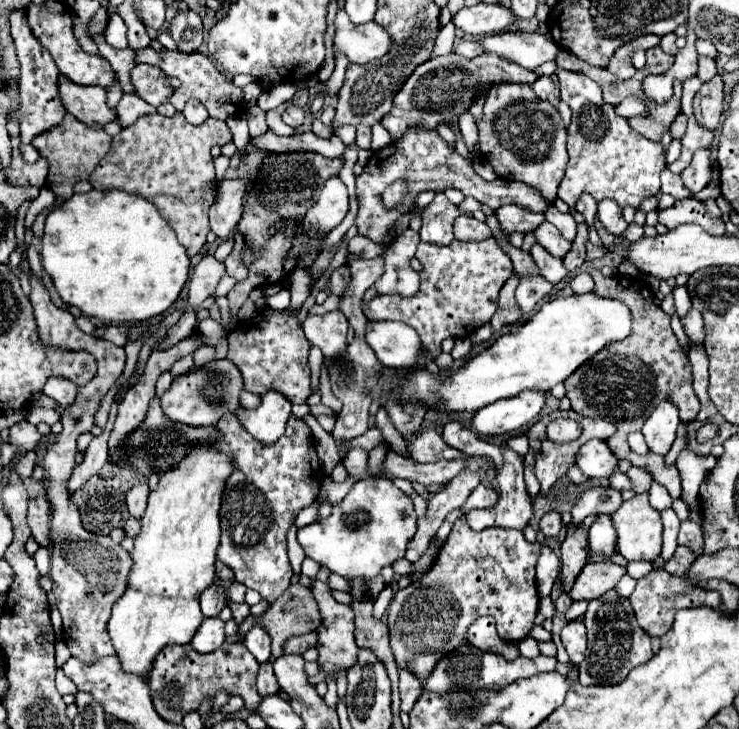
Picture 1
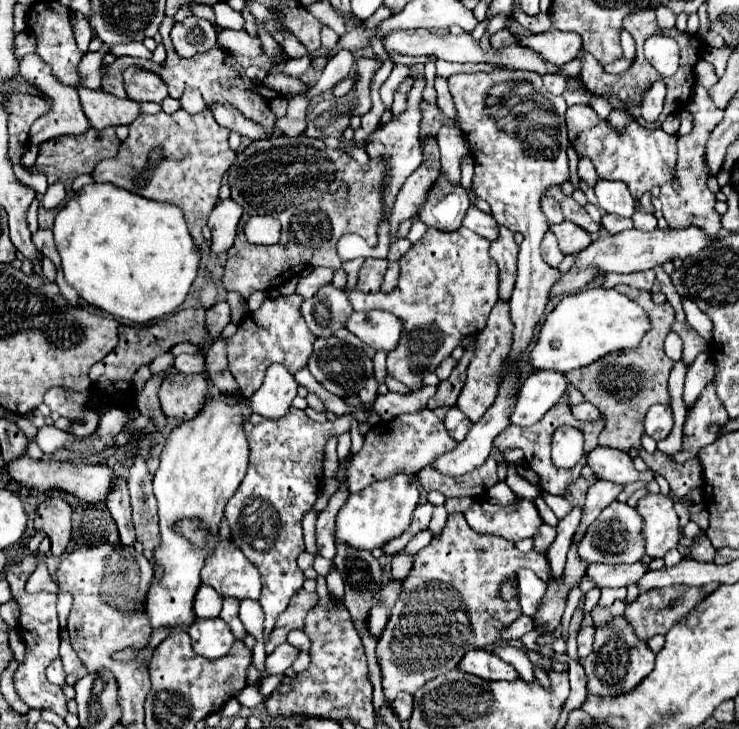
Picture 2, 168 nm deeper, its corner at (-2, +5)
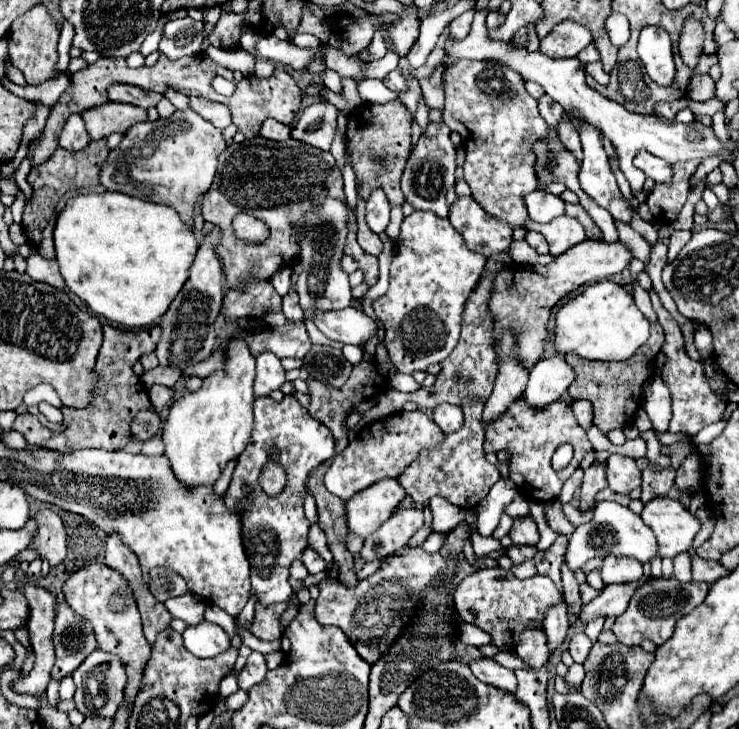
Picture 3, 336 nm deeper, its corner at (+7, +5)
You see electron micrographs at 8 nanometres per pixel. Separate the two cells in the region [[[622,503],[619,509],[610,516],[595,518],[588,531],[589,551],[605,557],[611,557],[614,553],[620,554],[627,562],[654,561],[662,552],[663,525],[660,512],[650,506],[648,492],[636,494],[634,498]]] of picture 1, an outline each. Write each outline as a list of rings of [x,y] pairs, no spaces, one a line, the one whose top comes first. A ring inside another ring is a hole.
[[[648,492],[636,494],[634,498],[622,503],[619,509],[609,516],[617,534],[614,542],[614,553],[623,556],[627,562],[639,560],[654,561],[662,552],[663,525],[660,512],[650,506]]]
[[[596,517],[588,531],[589,551],[611,557],[614,554],[616,537],[617,534],[614,531],[611,517]]]

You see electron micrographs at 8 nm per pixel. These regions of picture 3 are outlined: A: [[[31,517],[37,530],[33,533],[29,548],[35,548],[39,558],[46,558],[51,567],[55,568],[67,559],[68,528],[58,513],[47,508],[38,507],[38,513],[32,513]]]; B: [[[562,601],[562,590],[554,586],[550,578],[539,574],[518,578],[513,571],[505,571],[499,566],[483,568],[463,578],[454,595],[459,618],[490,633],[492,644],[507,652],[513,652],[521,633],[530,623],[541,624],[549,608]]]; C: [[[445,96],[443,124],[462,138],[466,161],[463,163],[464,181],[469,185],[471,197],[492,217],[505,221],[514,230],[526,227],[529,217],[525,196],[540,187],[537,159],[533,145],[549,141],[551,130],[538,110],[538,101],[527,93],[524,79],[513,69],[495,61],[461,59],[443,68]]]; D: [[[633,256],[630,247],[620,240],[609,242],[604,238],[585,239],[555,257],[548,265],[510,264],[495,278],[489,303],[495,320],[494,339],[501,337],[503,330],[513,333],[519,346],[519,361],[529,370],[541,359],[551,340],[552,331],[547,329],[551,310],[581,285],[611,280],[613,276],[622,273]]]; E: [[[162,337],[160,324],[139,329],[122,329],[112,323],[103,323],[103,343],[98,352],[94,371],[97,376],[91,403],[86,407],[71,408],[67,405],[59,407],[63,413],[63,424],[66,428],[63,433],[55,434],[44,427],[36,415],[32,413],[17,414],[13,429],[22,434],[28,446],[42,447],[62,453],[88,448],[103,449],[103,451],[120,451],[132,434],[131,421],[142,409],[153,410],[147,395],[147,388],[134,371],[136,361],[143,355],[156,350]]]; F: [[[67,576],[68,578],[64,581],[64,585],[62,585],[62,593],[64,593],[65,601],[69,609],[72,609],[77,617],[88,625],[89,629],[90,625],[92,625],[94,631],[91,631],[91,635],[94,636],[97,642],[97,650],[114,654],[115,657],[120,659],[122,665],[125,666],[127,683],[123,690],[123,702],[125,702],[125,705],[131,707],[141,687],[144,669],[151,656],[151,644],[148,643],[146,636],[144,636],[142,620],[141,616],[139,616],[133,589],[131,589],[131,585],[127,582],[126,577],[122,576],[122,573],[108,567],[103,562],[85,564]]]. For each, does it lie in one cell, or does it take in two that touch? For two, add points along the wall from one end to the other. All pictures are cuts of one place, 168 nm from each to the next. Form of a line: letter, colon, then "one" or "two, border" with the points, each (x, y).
A: one
B: one
C: one
D: one
E: one
F: one

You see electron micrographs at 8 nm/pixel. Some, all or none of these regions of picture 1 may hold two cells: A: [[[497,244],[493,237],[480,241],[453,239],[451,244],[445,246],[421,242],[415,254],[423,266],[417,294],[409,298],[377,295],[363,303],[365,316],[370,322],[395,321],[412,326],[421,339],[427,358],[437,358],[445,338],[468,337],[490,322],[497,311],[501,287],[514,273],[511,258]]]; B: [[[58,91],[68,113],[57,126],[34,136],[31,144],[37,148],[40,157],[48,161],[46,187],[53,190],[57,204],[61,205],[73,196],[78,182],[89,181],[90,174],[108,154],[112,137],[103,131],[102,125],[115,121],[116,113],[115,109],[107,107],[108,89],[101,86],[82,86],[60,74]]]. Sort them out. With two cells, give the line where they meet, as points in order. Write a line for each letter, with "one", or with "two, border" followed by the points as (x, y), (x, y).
A: one
B: two, border (68, 113), (72, 113), (78, 119), (91, 126), (96, 124), (101, 126)

